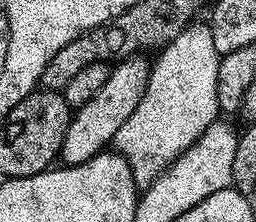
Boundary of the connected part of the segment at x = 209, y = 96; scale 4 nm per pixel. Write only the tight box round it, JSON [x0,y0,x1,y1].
[111,21,221,188]

